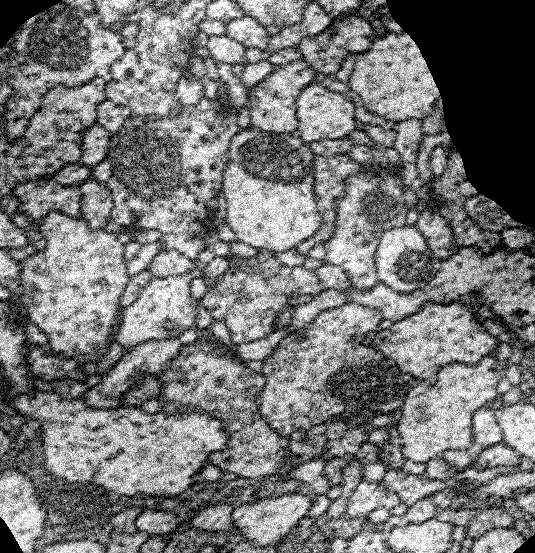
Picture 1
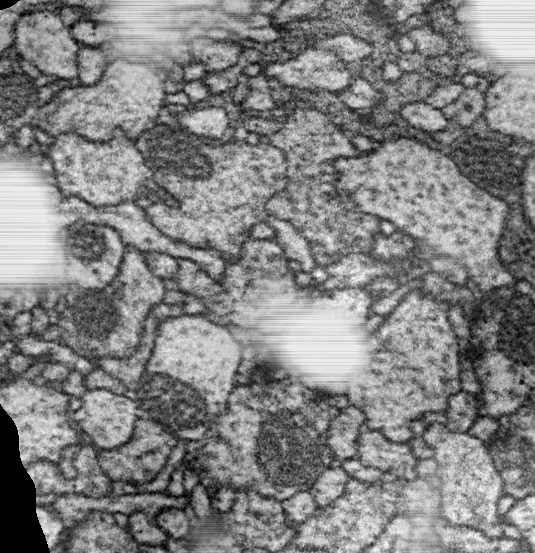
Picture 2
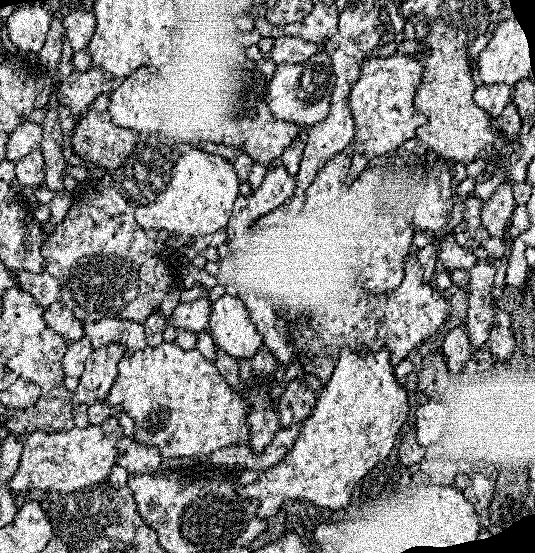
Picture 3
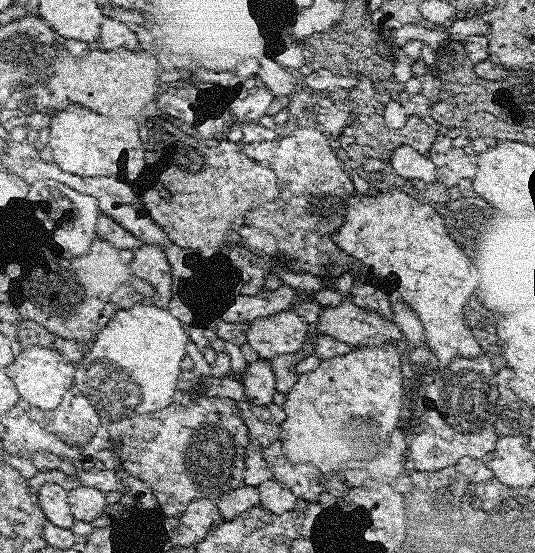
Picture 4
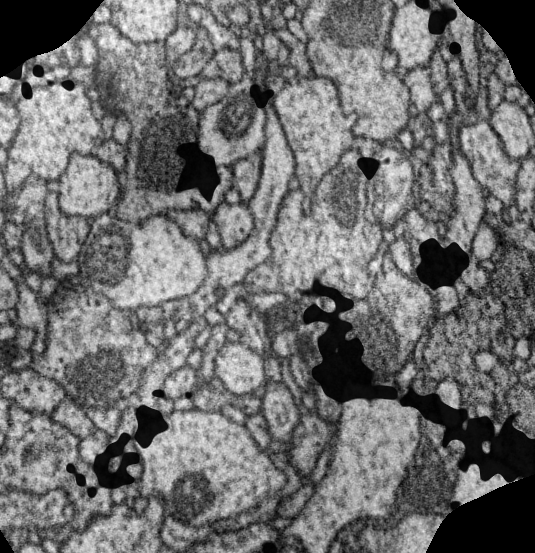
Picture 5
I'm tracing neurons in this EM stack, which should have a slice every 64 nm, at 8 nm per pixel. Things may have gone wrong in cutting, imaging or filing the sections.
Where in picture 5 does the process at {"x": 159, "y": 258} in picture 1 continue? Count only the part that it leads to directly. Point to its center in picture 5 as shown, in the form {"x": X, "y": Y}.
{"x": 182, "y": 382}

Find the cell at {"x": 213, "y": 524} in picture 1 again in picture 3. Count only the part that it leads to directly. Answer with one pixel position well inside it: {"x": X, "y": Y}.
{"x": 455, "y": 348}

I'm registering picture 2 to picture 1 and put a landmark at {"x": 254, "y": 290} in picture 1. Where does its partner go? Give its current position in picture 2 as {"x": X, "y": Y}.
{"x": 242, "y": 287}

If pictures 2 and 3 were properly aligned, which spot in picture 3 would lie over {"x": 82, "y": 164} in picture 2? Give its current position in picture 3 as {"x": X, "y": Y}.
{"x": 394, "y": 82}

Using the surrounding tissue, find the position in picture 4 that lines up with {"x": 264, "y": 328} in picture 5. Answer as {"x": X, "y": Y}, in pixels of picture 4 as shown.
{"x": 253, "y": 291}

